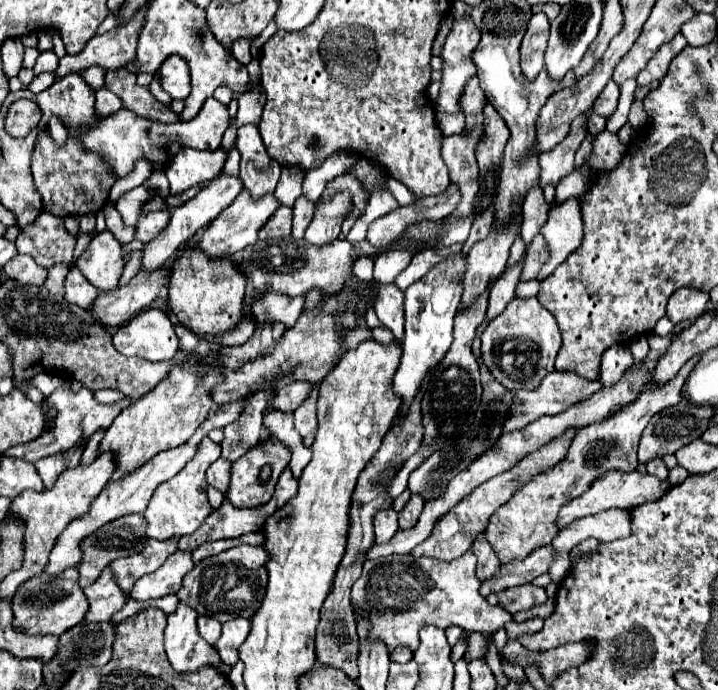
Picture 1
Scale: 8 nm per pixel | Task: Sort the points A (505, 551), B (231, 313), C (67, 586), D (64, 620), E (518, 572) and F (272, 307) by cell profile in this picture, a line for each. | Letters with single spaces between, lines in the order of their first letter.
A
B
C D
E
F

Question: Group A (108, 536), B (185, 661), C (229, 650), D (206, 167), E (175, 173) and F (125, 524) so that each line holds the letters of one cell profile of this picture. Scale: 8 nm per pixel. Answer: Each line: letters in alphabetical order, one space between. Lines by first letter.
A F
B
C
D E

